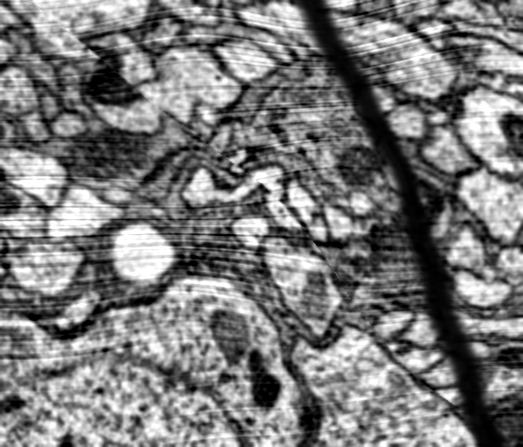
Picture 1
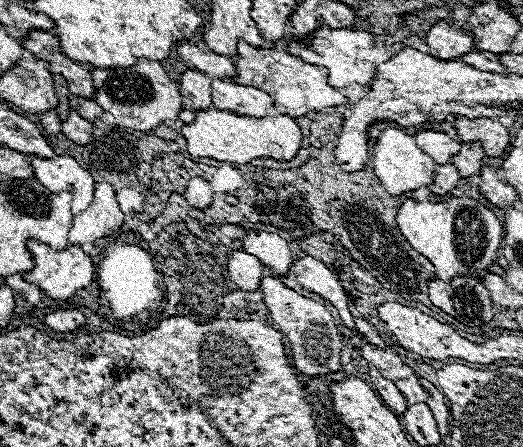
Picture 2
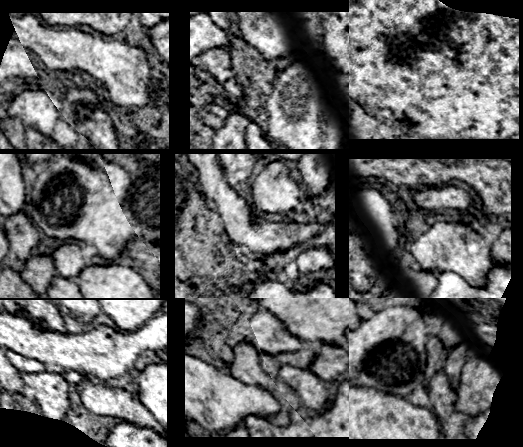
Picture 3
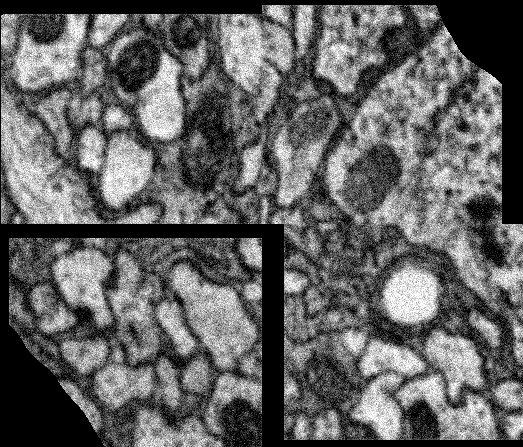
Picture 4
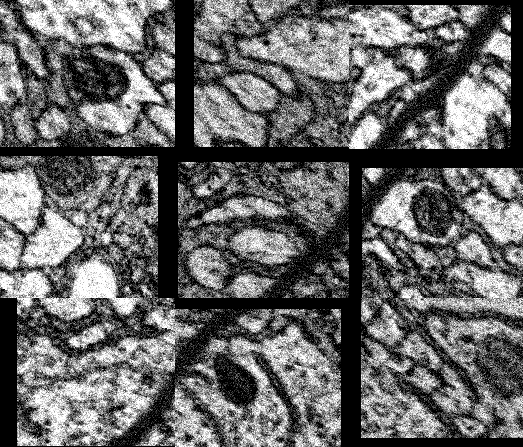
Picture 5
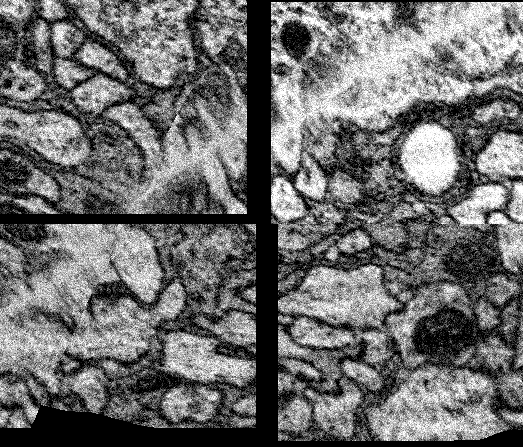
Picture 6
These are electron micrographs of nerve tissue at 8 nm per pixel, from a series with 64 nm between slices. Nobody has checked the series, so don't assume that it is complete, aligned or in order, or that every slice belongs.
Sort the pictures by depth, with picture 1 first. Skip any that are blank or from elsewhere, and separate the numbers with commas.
1, 5, 3, 6, 4, 2

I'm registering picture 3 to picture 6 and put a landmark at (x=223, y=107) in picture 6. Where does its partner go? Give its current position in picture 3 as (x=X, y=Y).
(x=298, y=101)

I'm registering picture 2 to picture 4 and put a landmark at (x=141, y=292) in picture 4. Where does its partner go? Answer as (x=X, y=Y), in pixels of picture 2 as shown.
(x=287, y=89)

